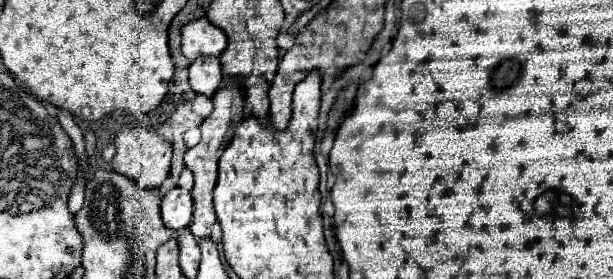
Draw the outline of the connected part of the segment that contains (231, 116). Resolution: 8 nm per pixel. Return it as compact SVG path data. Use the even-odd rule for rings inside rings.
M233 77L227 81L225 87L217 89L213 93L213 113L201 123L201 141L185 151L185 165L193 171L195 177L195 187L191 191L193 201L195 201L195 213L193 213L193 221L189 225L191 233L195 237L209 237L211 235L211 225L215 223L215 209L213 209L213 187L215 187L215 177L217 177L217 161L223 153L223 145L227 145L227 137L231 137L231 129L235 127L235 123L239 123L243 119L243 109L245 109L245 89L241 85L239 77Z

